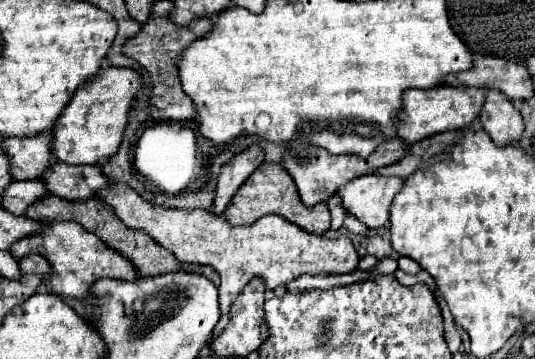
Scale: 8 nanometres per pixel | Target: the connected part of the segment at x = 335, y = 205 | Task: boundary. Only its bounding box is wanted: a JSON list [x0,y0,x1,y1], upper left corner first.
[328,195,346,229]

